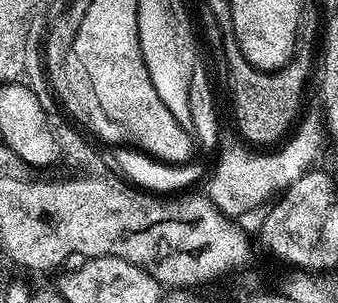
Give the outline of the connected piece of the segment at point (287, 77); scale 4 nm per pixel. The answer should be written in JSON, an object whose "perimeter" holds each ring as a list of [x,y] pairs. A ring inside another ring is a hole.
{"perimeter":[[[305,36],[298,37],[297,48],[292,58],[279,70],[256,70],[247,59],[241,62],[242,56],[242,51],[239,54],[229,54],[229,63],[233,66],[241,129],[249,138],[262,141],[273,138],[280,143],[294,129],[302,113],[301,97],[305,94],[305,85],[308,84],[309,73],[313,70],[313,42]]]}

